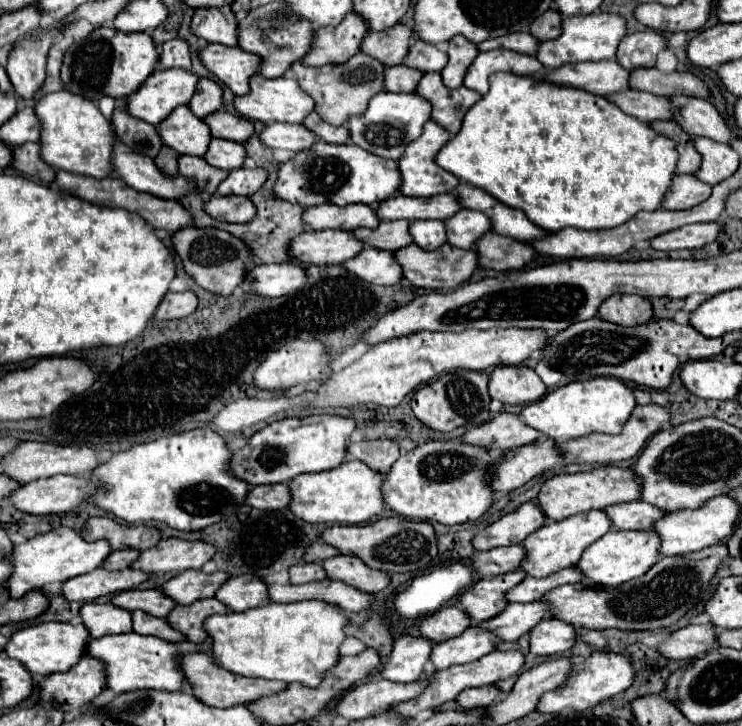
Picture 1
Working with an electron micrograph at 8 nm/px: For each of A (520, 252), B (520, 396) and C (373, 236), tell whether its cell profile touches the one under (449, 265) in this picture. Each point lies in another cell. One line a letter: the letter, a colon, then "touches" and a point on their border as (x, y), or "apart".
A: touches (477, 257)
B: apart
C: touches (403, 247)

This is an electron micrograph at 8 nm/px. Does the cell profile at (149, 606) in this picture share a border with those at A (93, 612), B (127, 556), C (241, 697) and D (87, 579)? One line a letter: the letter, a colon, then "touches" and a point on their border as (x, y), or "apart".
A: touches (120, 607)
B: apart
C: apart
D: touches (124, 590)

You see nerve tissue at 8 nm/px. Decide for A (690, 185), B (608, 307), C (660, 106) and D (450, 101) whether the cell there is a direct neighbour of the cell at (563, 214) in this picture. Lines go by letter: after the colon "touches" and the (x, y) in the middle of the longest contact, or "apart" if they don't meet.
A: touches (668, 191)
B: apart
C: touches (625, 111)
D: touches (466, 113)

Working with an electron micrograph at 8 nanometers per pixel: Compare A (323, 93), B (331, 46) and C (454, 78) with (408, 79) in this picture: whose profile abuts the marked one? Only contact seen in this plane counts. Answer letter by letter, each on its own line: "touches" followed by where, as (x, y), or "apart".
A: touches (383, 79)
B: apart
C: apart

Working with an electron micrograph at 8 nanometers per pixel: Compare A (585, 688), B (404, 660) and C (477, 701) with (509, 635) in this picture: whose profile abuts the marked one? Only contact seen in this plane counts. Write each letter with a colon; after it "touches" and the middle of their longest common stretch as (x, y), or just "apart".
A: apart
B: apart
C: apart

